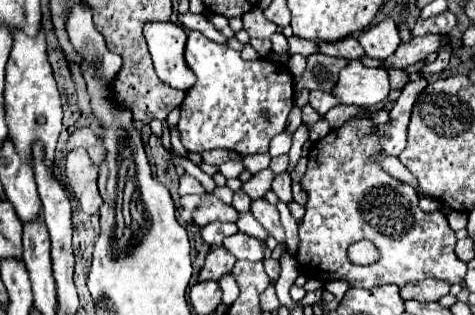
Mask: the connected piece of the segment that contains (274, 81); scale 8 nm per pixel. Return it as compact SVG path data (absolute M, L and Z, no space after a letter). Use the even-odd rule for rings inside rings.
M190 31L184 51L186 65L194 71L196 83L180 105L178 131L190 153L206 149L228 149L238 155L268 153L272 137L284 131L292 109L292 75L284 63L268 59L244 61L238 51Z

